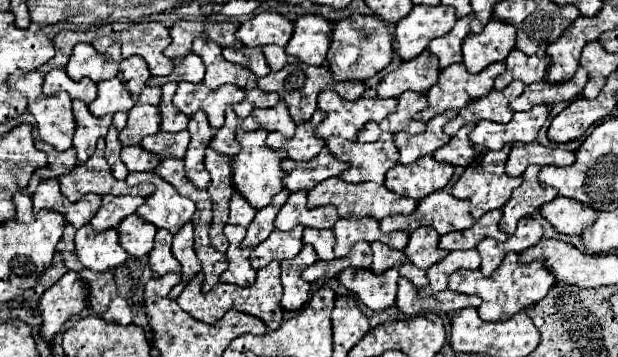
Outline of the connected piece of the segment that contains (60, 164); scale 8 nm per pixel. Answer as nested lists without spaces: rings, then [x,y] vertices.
[[[35,141],[35,147],[47,155],[47,165],[43,169],[35,171],[41,179],[57,179],[61,175],[67,175],[77,165],[77,155],[75,155],[73,147],[63,153],[55,151],[53,147],[49,147],[43,141]]]

